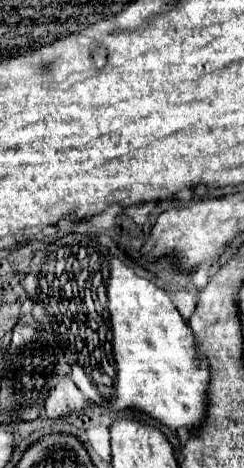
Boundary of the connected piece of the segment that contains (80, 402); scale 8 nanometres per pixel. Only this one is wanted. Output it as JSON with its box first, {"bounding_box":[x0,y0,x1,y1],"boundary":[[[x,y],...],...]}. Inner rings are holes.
{"bounding_box":[44,377,88,419],"boundary":[[[64,377],[54,389],[50,389],[48,401],[44,405],[44,413],[48,419],[66,417],[72,411],[84,411],[88,401],[82,397],[80,389],[72,383],[70,377]]]}

